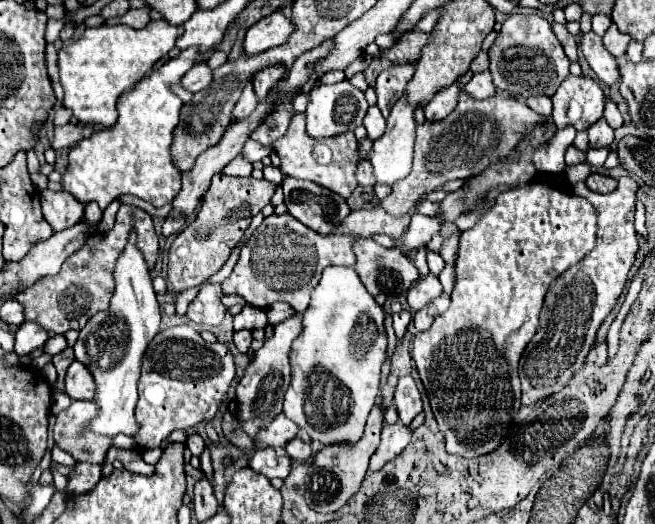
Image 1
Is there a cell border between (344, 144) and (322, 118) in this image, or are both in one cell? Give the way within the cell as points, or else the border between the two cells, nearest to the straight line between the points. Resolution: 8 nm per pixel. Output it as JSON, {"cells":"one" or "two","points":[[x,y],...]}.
{"cells":"two","points":[[305,113],[305,131],[308,133],[308,136],[311,136],[316,140],[324,138],[333,138],[334,136],[339,136],[341,133],[353,132]]}

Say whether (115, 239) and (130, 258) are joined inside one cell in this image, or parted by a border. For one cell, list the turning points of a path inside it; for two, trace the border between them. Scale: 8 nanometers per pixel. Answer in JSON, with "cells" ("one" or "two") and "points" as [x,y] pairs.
{"cells":"two","points":[[115,271],[116,262],[118,261],[120,254],[125,250],[130,234],[134,231]]}

